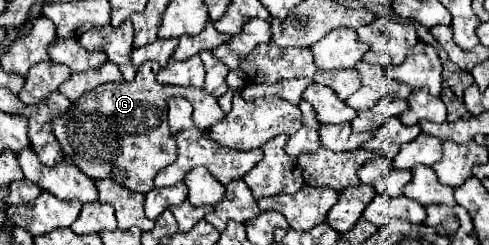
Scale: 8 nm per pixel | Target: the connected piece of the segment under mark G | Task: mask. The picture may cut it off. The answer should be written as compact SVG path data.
M146 61L136 71L134 81L104 83L84 93L70 109L52 119L52 133L58 139L62 153L90 179L106 179L116 167L126 171L126 181L122 183L126 189L136 193L148 193L154 189L156 173L174 163L178 151L166 119L168 97L178 95L188 99L194 107L194 125L200 129L208 129L224 117L216 97L204 89L162 85L156 81L158 69L160 65L154 61Z

